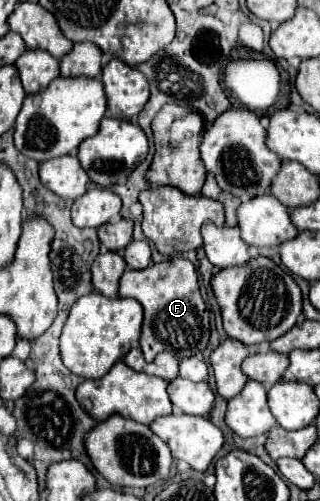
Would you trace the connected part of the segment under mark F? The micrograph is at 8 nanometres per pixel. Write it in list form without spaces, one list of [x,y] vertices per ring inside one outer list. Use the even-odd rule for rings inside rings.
[[[173,257],[141,271],[127,269],[119,283],[119,297],[137,299],[145,309],[141,349],[147,361],[153,361],[161,351],[179,359],[205,351],[211,335],[209,309],[199,291],[199,273],[189,259]]]

